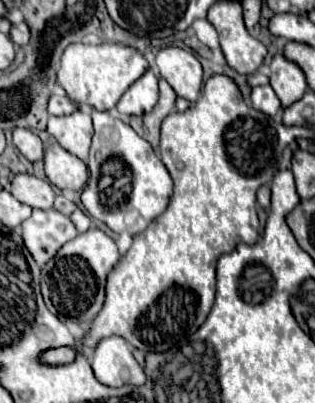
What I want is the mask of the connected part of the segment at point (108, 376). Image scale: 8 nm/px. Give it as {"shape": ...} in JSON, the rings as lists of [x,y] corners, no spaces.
{"shape":[[[120,336],[102,338],[92,356],[92,370],[106,386],[140,386],[146,382],[142,366],[132,356],[128,344]]]}

